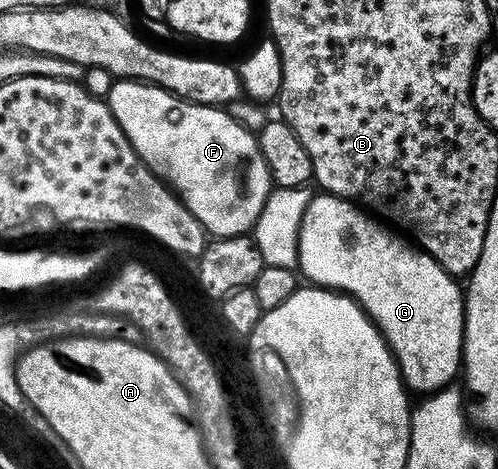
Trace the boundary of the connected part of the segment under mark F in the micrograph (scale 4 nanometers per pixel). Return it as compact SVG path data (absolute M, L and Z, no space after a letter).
M116 79L114 83L112 83L111 89L105 99L108 106L111 108L113 118L117 118L117 122L121 126L125 138L129 138L133 150L147 163L148 168L155 173L158 179L166 182L174 189L179 199L183 201L183 205L198 218L200 224L203 225L204 229L206 229L212 237L242 236L250 233L252 229L256 227L259 216L262 214L263 207L266 204L267 196L270 195L273 189L273 181L271 171L268 170L265 158L259 149L259 142L254 131L251 131L245 125L239 124L222 107L210 104L191 103L180 96L176 96L174 92L160 88L158 84L144 83L141 80Z

